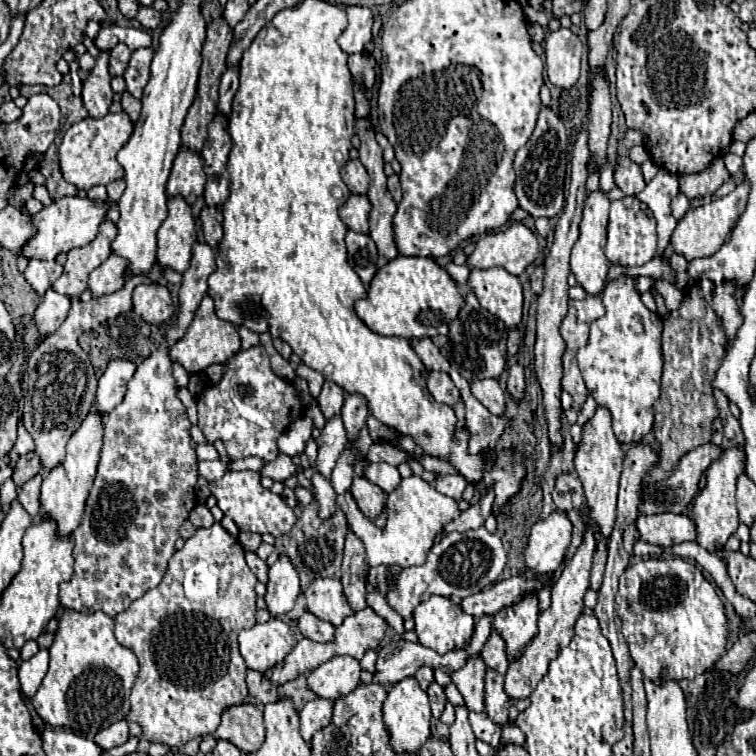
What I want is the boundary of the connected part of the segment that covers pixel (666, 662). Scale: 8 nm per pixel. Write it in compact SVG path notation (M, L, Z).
M645 559L625 569L619 579L619 591L615 595L617 613L623 621L623 635L629 645L631 659L643 671L645 679L657 681L661 669L667 669L667 677L681 681L693 679L695 675L705 673L715 665L719 657L725 655L727 645L727 615L723 601L719 599L715 587L703 577L701 569L695 563L673 559Z

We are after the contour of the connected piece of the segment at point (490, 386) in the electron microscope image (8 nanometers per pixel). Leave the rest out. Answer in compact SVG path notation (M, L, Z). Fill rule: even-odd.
M481 379L471 383L471 393L479 403L483 403L493 415L503 415L505 411L505 393L499 387L497 379Z

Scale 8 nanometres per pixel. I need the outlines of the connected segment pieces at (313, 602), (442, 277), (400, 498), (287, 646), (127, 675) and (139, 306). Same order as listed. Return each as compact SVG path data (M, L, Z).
M315 579L303 595L307 601L307 609L315 613L319 619L333 623L335 627L341 625L343 619L353 613L343 597L343 587L339 579Z
M399 255L375 273L367 297L355 303L355 311L377 335L423 339L447 335L449 325L459 315L463 303L465 299L459 293L457 283L431 257Z
M417 475L403 479L401 485L387 495L389 517L387 517L387 525L383 529L375 527L373 521L367 519L359 511L351 491L345 493L345 501L347 501L347 511L345 511L347 525L355 533L355 537L363 541L365 559L367 559L367 565L371 565L371 567L377 567L377 565L389 565L389 567L391 565L399 565L399 567L423 565L427 559L427 553L433 545L435 535L443 531L445 523L453 521L459 515L455 499L441 495L439 491L435 491L427 481L419 479Z
M277 617L239 633L241 655L247 667L255 671L267 671L281 663L291 653L295 643L297 637L293 629Z
M65 609L61 619L59 619L59 629L55 633L55 641L49 647L51 661L49 661L49 671L43 677L43 683L35 697L31 699L33 709L39 713L39 717L53 725L53 727L67 727L75 731L77 735L83 735L85 739L93 739L97 731L103 727L109 727L111 723L125 719L129 713L129 693L135 683L139 665L131 649L123 647L117 643L113 637L113 617L105 615L103 611L95 611L91 615Z
M153 283L153 285L139 285L135 289L133 311L147 323L163 325L173 317L175 305L171 301L169 289L161 287L159 283Z

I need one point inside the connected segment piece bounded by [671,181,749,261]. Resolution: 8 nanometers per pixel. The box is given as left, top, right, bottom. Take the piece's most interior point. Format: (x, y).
(704, 229)

